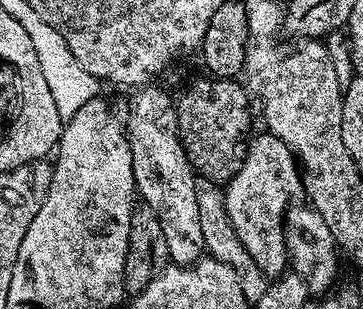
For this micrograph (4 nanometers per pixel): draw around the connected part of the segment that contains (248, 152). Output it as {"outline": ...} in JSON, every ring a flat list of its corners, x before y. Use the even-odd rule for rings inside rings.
{"outline":[[269,134,256,136,245,145,244,155,241,157,238,168,225,185,226,213,232,222,232,230,236,230,236,238,240,238,240,242,244,242,244,250,248,250,248,254,252,254,252,262,256,262,256,266,260,266,260,270,267,278,277,278,283,275,288,268,286,235,282,225,286,219,287,208,297,201,294,200,297,196,303,195,302,174,293,152,290,151,287,144,280,142,280,138]]}

